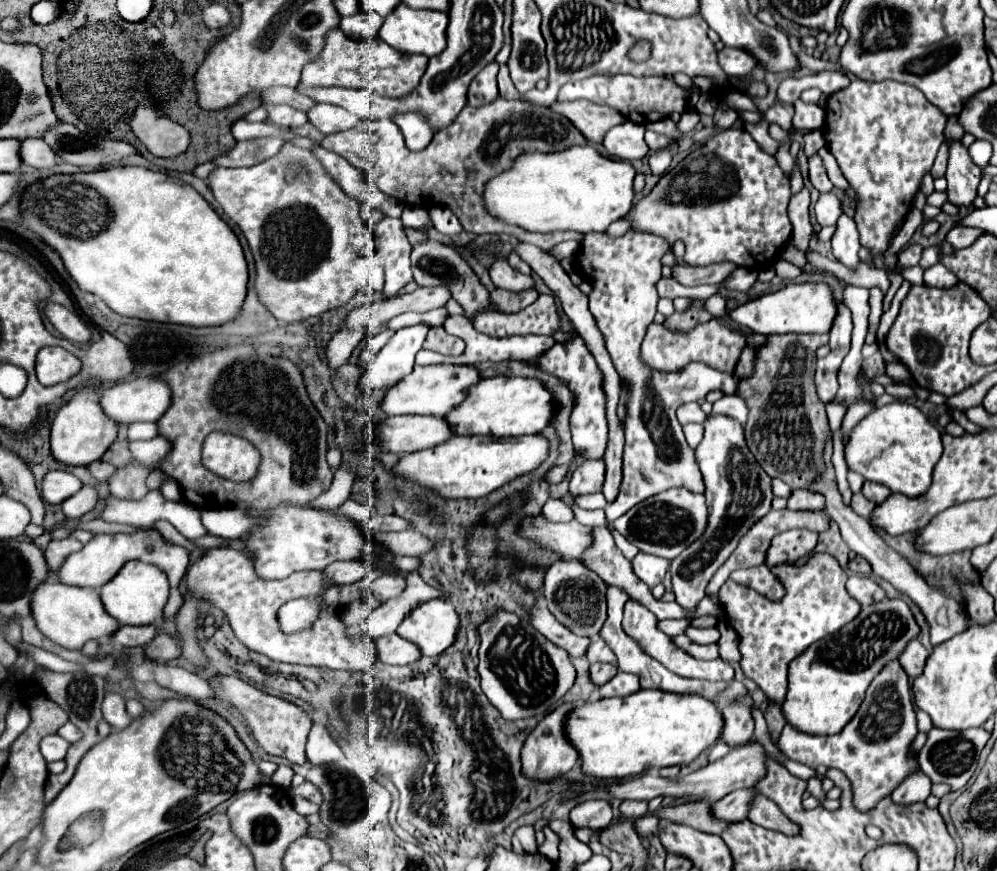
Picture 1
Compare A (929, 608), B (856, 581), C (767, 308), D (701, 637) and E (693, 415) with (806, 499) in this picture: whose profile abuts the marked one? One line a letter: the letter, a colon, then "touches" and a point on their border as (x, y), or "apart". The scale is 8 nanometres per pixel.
A: touches (820, 494)
B: apart
C: apart
D: apart
E: apart

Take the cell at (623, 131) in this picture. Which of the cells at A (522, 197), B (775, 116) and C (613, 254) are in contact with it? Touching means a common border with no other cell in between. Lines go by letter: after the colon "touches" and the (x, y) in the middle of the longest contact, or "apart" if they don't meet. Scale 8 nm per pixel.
A: touches (618, 158)
B: apart
C: apart

